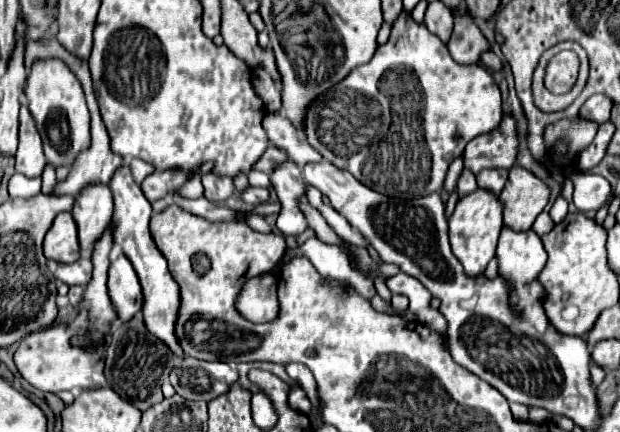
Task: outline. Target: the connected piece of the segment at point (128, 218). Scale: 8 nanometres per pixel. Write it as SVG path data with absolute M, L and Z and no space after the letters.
M122 166L116 170L112 182L110 182L110 190L114 194L114 244L122 246L124 254L128 256L128 260L132 262L140 284L142 284L142 296L144 296L144 306L142 306L142 316L144 316L144 324L148 328L150 334L154 334L156 338L160 338L170 350L174 350L174 354L178 358L182 358L182 348L178 346L176 334L174 334L174 322L178 318L178 302L180 302L180 292L178 292L178 284L174 282L172 274L168 272L166 260L160 254L160 250L156 248L150 230L148 230L148 222L152 216L152 206L146 200L146 196L142 194L140 186L134 182L132 174L130 174L130 166Z

